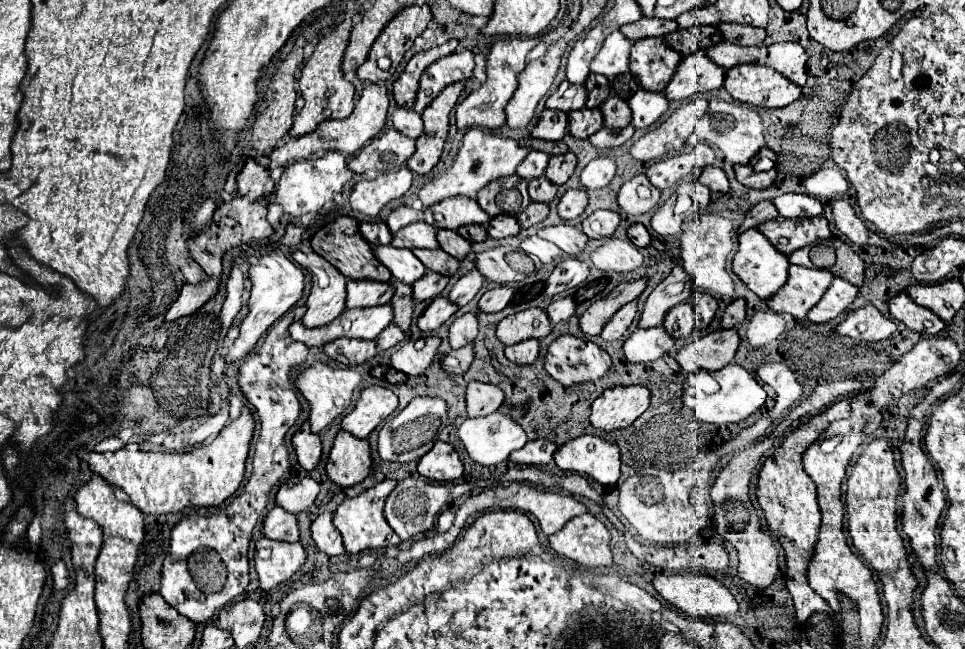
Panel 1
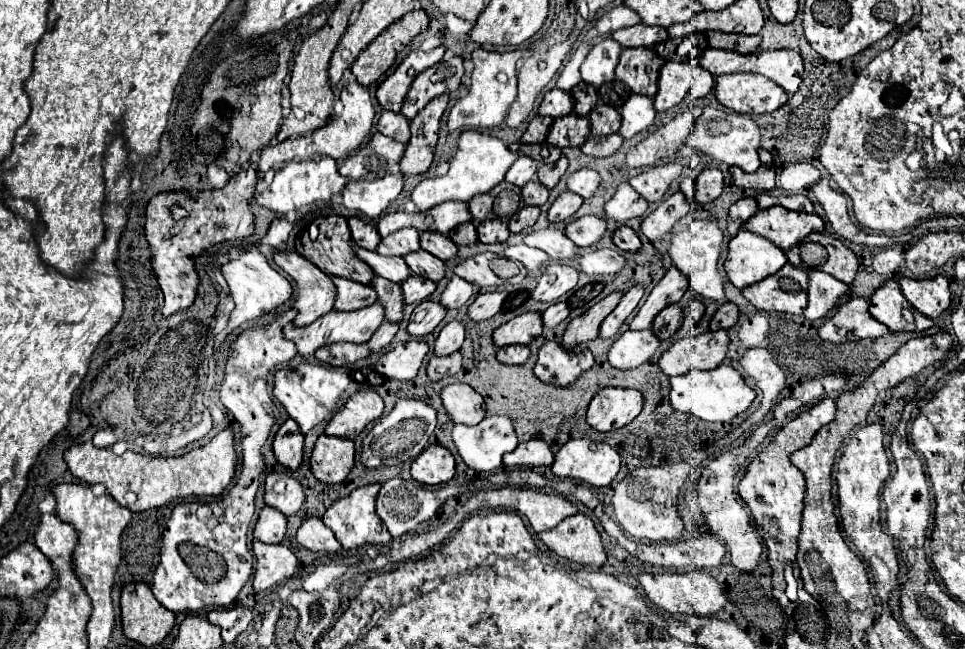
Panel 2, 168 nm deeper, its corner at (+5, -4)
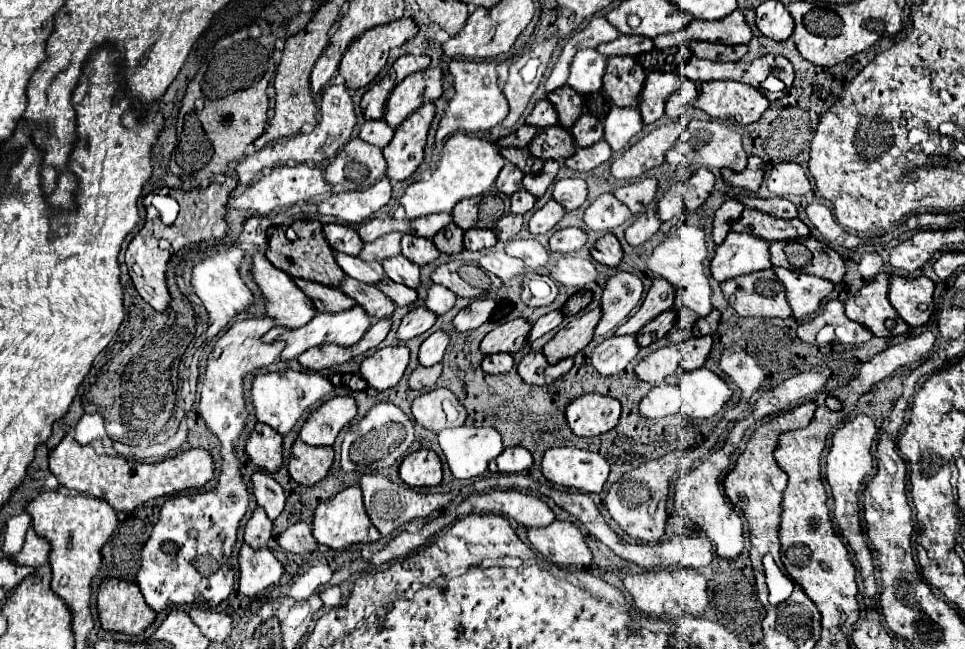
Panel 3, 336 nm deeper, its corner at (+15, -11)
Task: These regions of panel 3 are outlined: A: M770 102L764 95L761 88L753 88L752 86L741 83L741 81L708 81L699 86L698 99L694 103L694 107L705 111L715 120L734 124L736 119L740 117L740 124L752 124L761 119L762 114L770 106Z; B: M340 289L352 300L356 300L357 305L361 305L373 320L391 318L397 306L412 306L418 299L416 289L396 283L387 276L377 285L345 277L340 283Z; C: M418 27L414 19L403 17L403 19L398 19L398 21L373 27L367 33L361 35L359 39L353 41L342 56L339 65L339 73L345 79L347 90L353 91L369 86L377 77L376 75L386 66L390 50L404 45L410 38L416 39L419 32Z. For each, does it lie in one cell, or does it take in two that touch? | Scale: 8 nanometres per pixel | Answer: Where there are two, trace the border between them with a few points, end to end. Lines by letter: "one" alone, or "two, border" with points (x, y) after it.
A: one
B: two, border (375, 286), (386, 295), (396, 306)
C: one

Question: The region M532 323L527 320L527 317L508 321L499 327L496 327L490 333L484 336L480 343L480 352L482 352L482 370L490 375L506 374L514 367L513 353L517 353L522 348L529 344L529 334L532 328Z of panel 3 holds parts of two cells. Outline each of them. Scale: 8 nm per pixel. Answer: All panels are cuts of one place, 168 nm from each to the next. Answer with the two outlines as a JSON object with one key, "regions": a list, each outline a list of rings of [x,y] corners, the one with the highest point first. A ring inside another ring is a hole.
{"regions":[[[[527,317],[508,321],[484,336],[480,343],[483,355],[491,353],[517,353],[529,344],[532,323]]],[[[491,353],[483,356],[482,370],[490,375],[506,374],[514,367],[513,355],[510,353]]]]}

